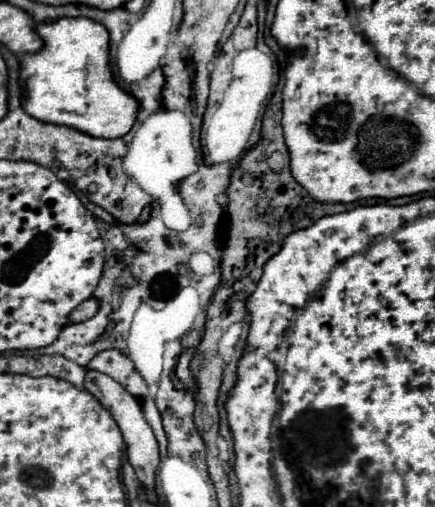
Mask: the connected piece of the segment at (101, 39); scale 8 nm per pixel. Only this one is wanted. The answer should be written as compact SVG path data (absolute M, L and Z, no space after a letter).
M58 18L54 22L36 24L38 36L44 40L42 50L34 54L20 56L20 80L24 84L22 108L30 116L42 122L60 124L68 128L78 128L88 136L96 138L120 138L136 122L138 102L126 94L118 84L114 84L110 62L108 62L108 32L100 22L90 18Z

